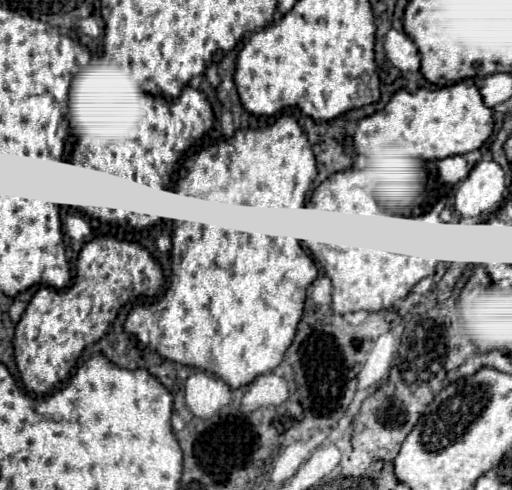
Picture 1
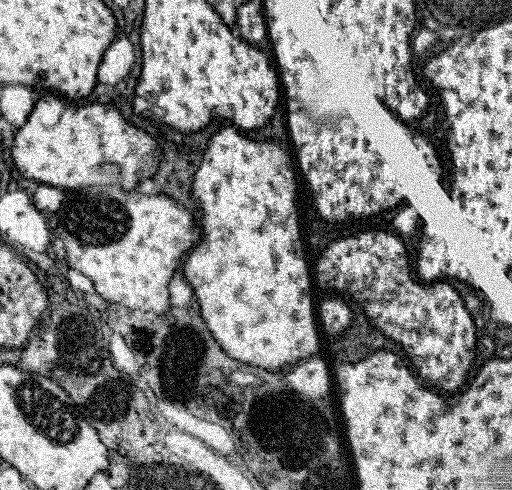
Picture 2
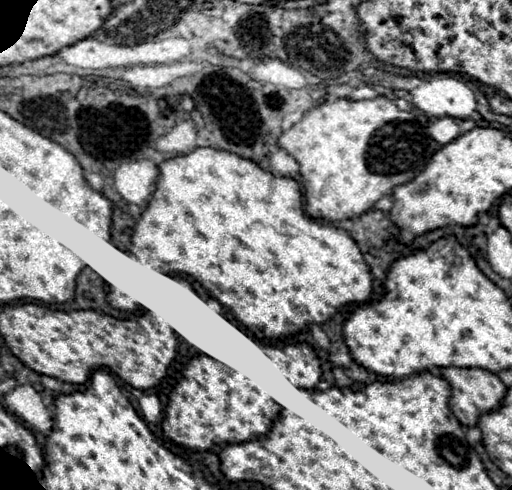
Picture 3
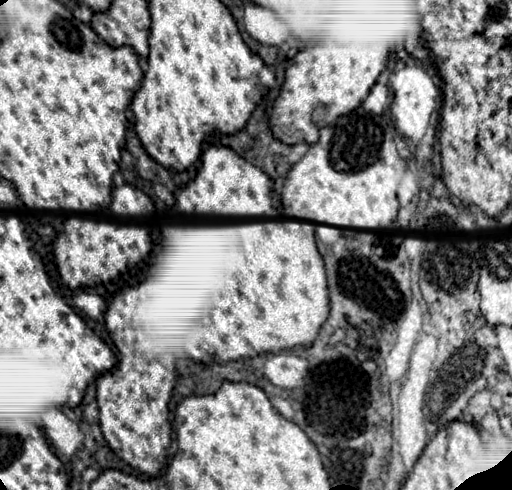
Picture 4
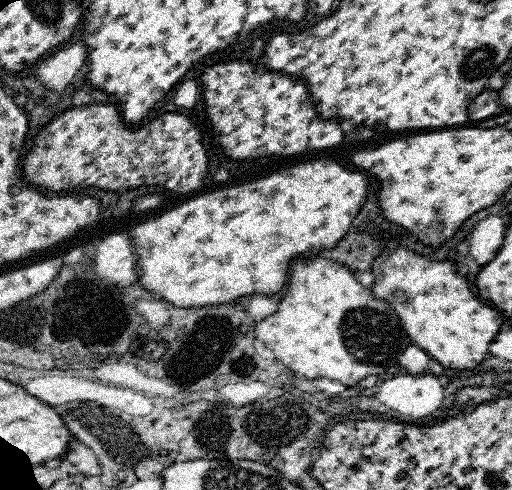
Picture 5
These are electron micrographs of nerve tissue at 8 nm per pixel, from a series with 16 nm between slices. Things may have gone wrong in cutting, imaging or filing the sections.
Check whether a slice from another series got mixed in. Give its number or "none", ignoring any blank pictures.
none

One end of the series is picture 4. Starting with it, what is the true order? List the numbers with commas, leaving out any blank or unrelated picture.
4, 2, 5, 3, 1

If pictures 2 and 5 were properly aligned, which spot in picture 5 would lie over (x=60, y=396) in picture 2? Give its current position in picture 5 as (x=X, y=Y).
(x=246, y=466)

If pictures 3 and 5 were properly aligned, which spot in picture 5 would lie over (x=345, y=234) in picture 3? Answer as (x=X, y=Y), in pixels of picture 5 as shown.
(x=333, y=243)

